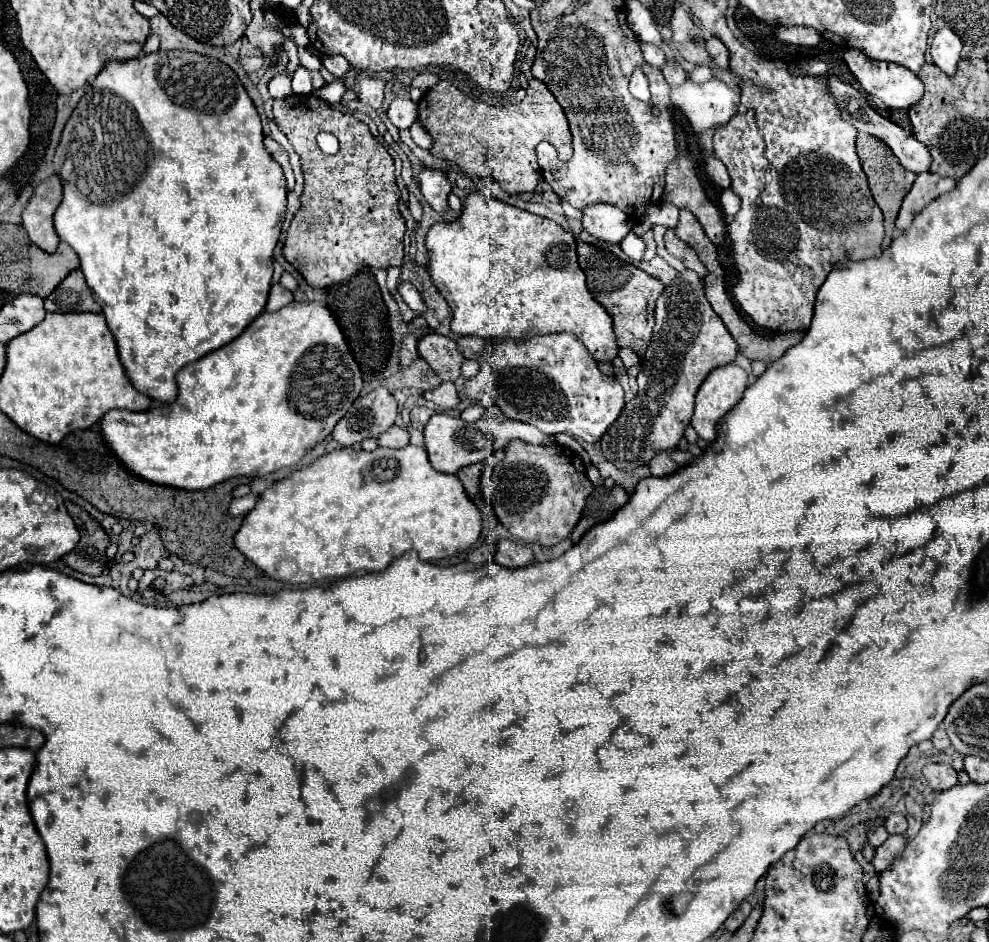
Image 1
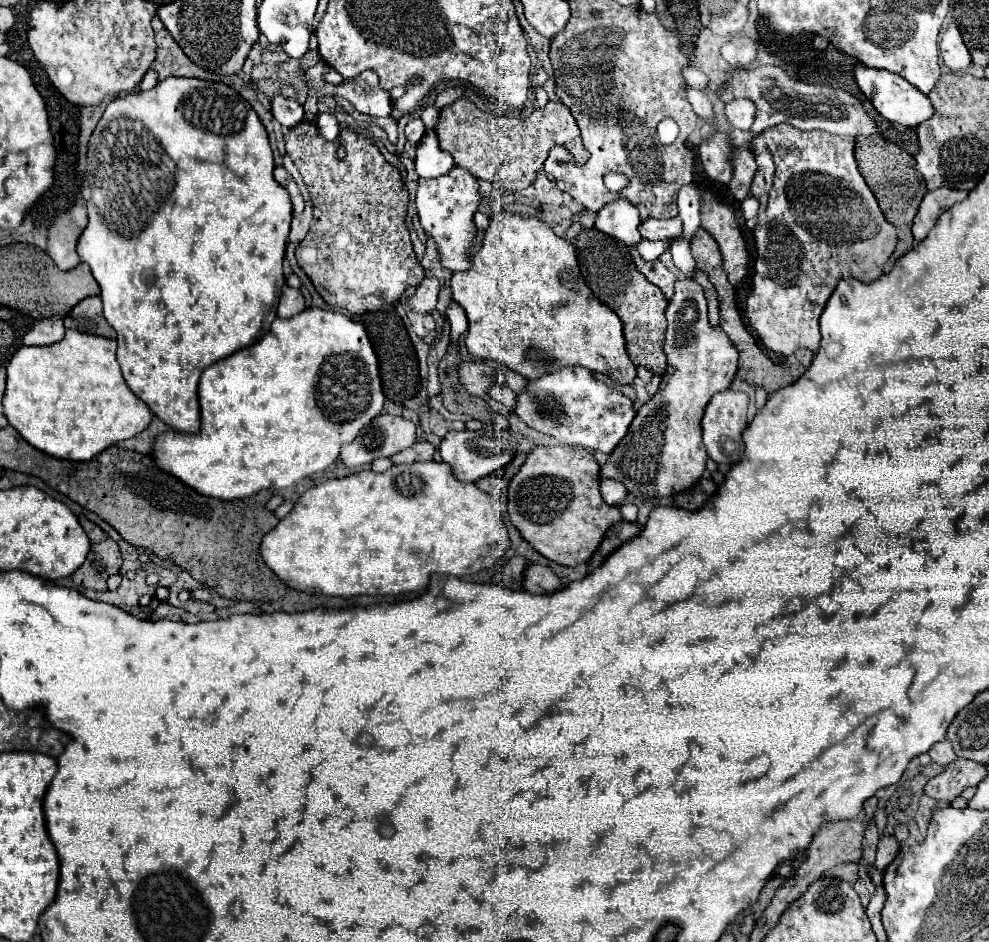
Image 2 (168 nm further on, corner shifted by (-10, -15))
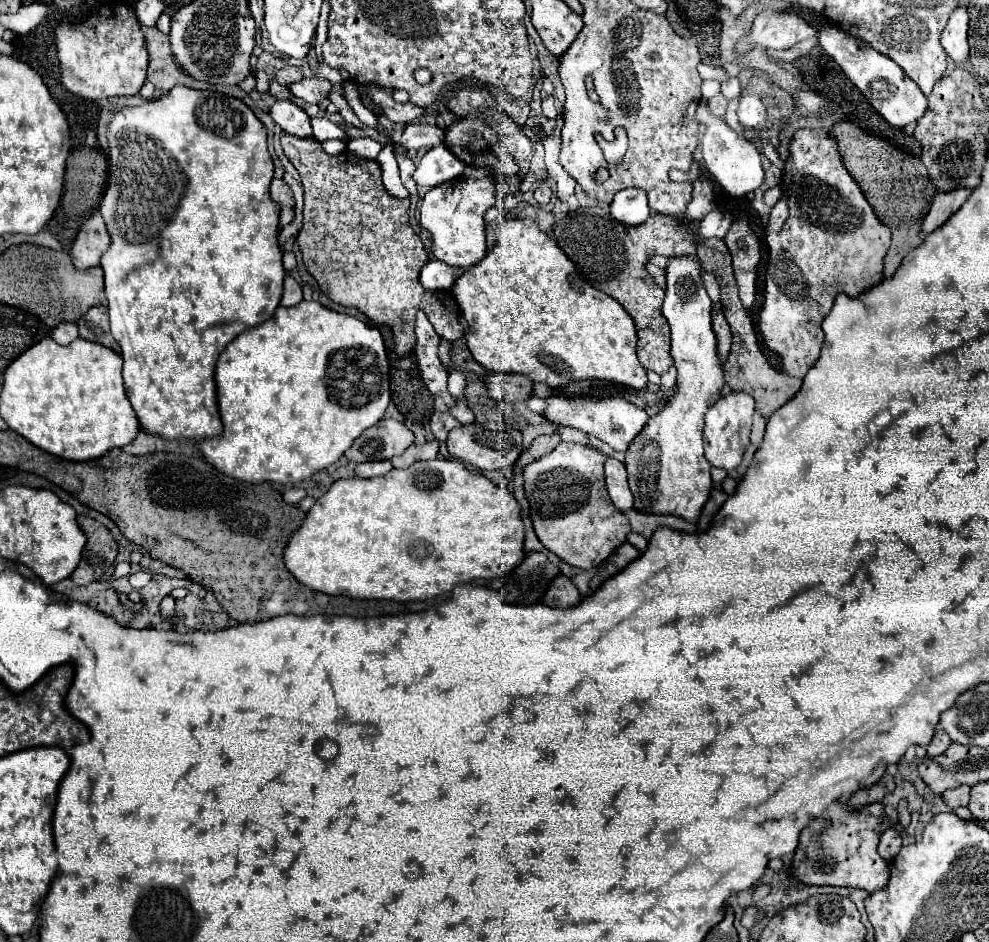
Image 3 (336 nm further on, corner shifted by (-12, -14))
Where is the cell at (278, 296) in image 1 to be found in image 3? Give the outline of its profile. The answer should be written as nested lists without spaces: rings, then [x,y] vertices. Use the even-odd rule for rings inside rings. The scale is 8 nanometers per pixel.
[[[286,275],[284,279],[284,293],[282,293],[282,305],[284,307],[292,307],[296,303],[302,301],[302,289],[298,285],[298,281],[290,275]]]

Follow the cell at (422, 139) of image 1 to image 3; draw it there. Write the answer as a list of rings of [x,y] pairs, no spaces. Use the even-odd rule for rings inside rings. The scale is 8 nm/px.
[[[444,145],[432,147],[420,161],[420,165],[414,171],[414,183],[436,187],[442,185],[454,177],[458,177],[464,169],[464,163]]]

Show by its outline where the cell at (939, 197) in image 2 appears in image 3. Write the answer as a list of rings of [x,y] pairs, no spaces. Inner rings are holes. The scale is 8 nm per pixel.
[[[956,189],[956,191],[948,191],[948,193],[938,193],[934,197],[930,213],[926,215],[926,219],[922,223],[922,231],[932,233],[940,225],[944,225],[966,203],[968,197],[970,197],[970,189]]]

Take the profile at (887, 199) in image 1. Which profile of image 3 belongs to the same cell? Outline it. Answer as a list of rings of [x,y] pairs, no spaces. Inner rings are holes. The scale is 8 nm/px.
[[[846,121],[836,123],[830,129],[830,135],[838,139],[838,153],[842,157],[842,163],[852,179],[860,185],[876,217],[892,231],[892,245],[888,249],[888,255],[884,257],[884,277],[888,279],[896,273],[902,259],[922,243],[920,225],[932,205],[930,201],[936,195],[936,189],[928,179],[924,163],[918,157],[892,147],[888,141],[868,135],[860,127]]]

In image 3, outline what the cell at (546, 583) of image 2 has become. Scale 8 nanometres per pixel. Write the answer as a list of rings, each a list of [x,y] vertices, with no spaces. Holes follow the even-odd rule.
[[[560,575],[560,577],[556,577],[556,581],[552,581],[552,587],[548,587],[548,591],[544,595],[544,605],[568,609],[568,607],[576,607],[580,603],[580,599],[582,599],[582,595],[572,585],[572,581],[568,577]]]

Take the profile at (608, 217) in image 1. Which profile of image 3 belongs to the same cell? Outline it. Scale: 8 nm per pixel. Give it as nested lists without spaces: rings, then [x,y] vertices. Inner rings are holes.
[[[644,189],[618,191],[612,205],[610,205],[610,213],[616,221],[626,223],[626,225],[644,223],[644,219],[650,217],[646,191]]]

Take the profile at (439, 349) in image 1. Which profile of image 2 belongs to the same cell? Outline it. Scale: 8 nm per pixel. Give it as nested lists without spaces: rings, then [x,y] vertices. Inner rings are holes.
[[[460,362],[458,364],[458,380],[472,396],[486,394],[490,384],[502,382],[496,376],[496,370],[488,362]]]

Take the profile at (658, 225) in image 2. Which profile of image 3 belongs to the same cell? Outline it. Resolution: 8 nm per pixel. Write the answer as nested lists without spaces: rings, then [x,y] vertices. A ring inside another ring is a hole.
[[[698,175],[694,181],[694,199],[686,209],[688,219],[702,219],[716,207],[714,203],[714,193],[712,193],[712,183],[704,177]]]

